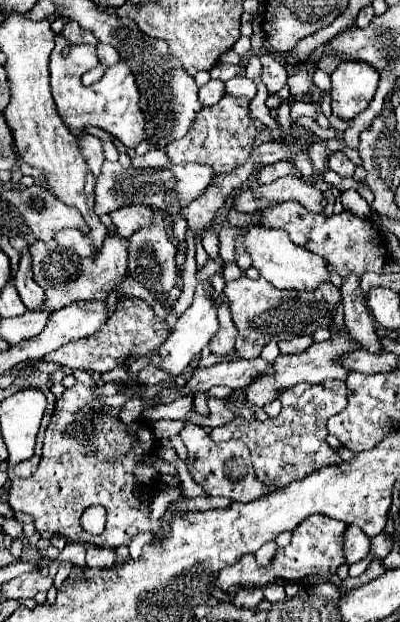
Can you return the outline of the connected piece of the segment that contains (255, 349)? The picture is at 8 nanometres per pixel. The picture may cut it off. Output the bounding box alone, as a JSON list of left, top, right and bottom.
[223,276,341,358]

